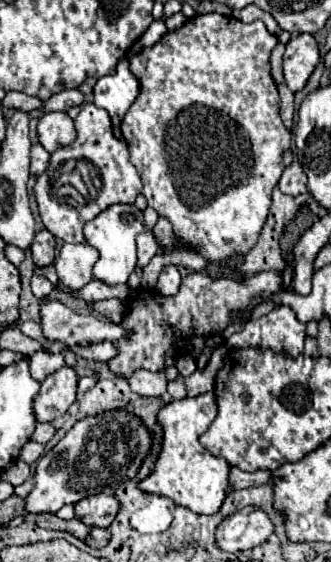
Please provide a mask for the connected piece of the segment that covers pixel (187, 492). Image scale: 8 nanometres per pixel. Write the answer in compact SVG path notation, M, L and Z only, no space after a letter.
M204 392L196 398L172 400L170 404L162 406L162 410L158 412L158 422L164 430L162 448L152 474L146 476L142 482L138 482L138 488L150 494L166 496L174 500L178 506L190 508L192 512L198 514L218 512L230 490L228 482L230 466L224 462L224 458L208 454L208 450L204 450L198 442L200 434L208 430L214 418L216 418L216 398L212 392Z

